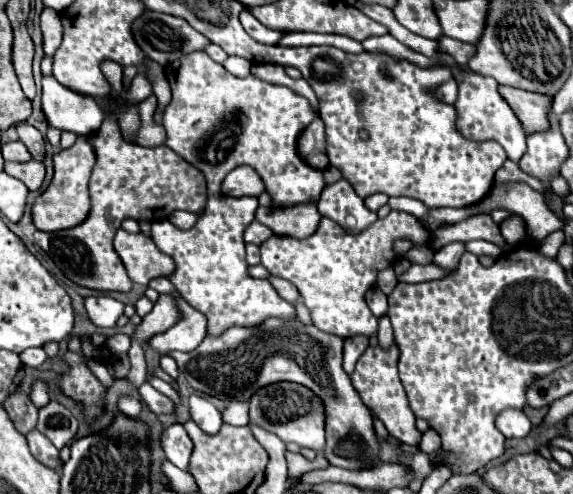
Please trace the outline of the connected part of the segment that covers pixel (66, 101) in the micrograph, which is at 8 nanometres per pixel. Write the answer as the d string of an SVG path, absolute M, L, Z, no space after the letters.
M54 76L42 78L42 108L52 126L74 132L74 134L96 132L106 118L106 110L102 106L98 106L98 102L94 98L88 98L88 96L82 96L82 94L76 94L76 92L64 88Z

